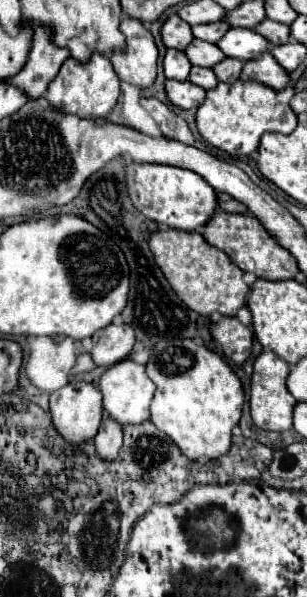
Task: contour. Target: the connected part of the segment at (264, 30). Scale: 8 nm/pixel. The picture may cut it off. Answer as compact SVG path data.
M263 20L263 24L259 24L255 28L255 32L261 32L263 38L269 40L269 44L279 46L279 44L287 44L291 40L289 36L289 26L287 24L279 24L273 20Z

